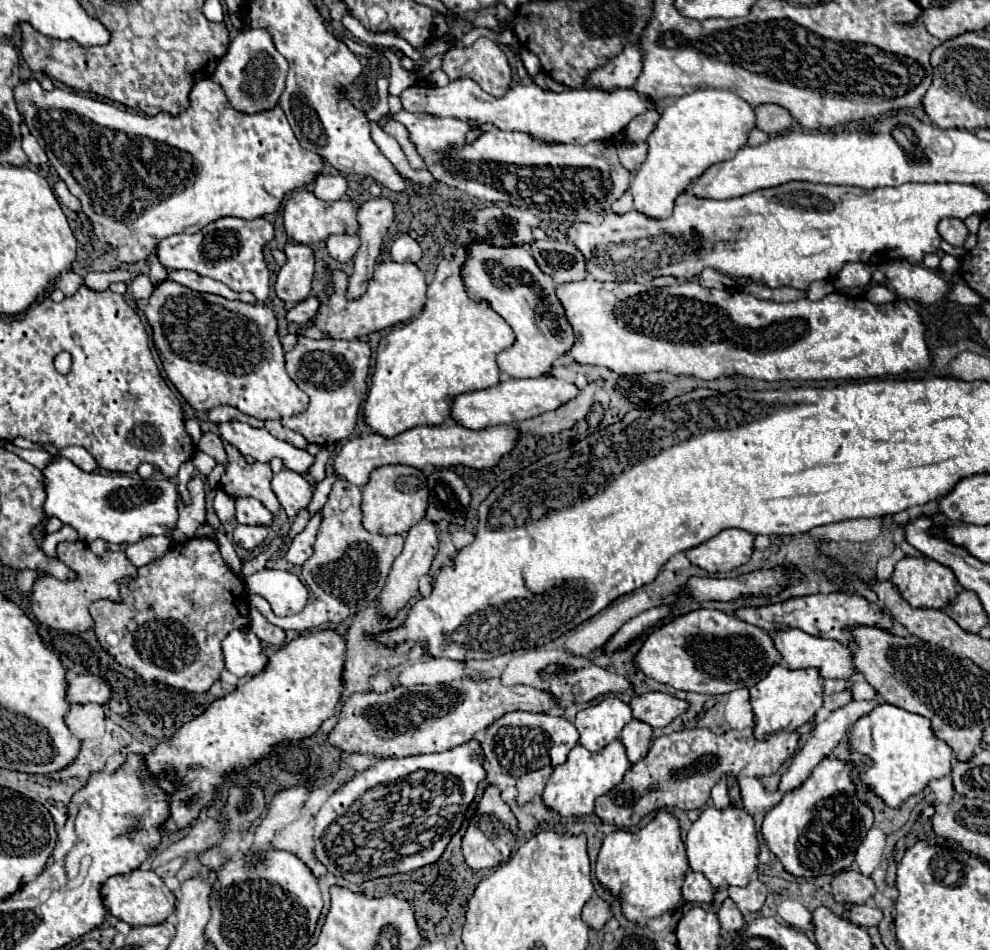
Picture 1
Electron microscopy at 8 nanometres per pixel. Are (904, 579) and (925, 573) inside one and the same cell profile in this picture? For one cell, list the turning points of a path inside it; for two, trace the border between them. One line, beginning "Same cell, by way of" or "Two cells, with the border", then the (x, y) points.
Same cell, by way of (905, 568)

